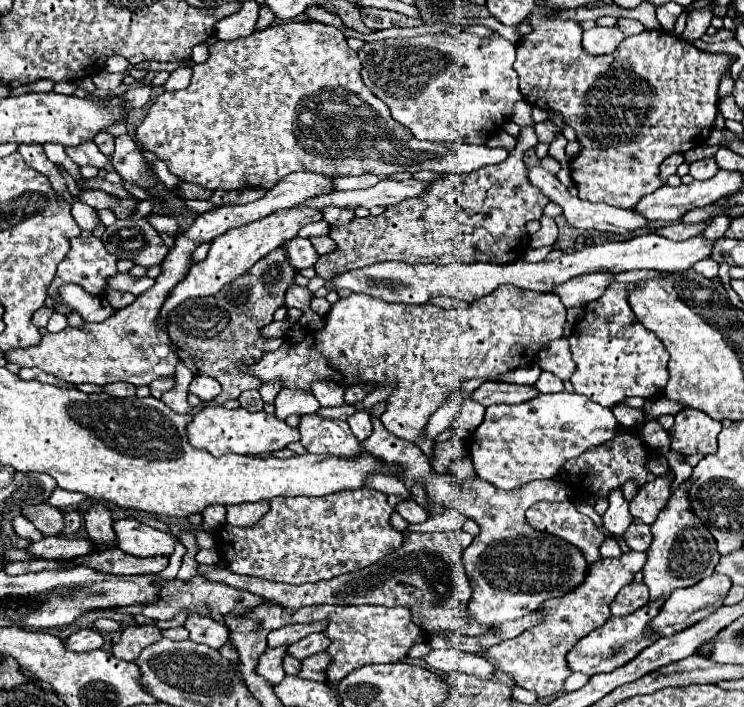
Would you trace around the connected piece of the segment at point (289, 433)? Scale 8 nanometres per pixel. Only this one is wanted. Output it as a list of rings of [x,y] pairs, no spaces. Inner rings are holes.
[[[205,407],[199,413],[195,413],[191,423],[187,425],[187,439],[195,449],[205,449],[215,457],[221,457],[225,453],[265,455],[265,453],[283,449],[291,441],[299,441],[299,431],[265,411],[251,413],[243,407],[233,411],[225,407]]]

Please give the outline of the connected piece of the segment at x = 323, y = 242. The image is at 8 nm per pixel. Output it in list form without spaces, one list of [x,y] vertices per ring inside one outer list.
[[[311,237],[309,241],[313,243],[319,255],[327,255],[327,253],[333,253],[333,249],[337,249],[337,243],[331,237]]]

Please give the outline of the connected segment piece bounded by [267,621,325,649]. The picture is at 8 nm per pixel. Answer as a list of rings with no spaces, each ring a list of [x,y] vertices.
[[[325,621],[323,623],[307,623],[307,625],[287,625],[287,627],[281,627],[281,629],[273,629],[267,635],[267,643],[269,643],[271,649],[287,647],[287,645],[299,641],[301,637],[307,637],[307,635],[323,631],[323,629],[325,629]]]

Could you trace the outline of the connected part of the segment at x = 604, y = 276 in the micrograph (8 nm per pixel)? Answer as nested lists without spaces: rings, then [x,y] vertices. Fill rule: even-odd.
[[[589,273],[573,277],[571,281],[565,281],[559,285],[553,293],[561,297],[565,307],[585,307],[587,303],[599,299],[605,289],[613,281],[613,273]]]

